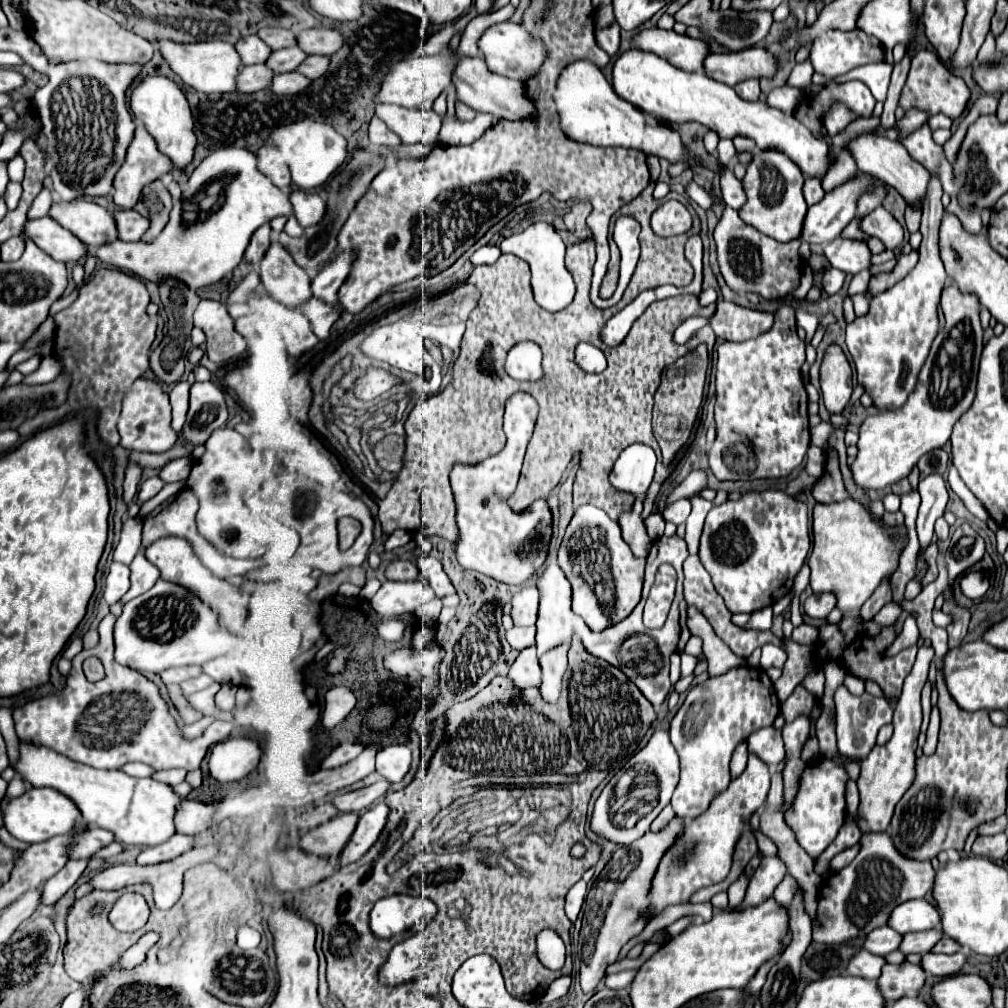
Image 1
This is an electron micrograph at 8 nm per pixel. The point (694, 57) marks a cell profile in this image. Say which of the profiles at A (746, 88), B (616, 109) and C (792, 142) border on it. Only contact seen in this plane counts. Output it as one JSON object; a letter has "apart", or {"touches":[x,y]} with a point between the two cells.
{"A":"apart","B":"apart","C":{"touches":[667,61]}}

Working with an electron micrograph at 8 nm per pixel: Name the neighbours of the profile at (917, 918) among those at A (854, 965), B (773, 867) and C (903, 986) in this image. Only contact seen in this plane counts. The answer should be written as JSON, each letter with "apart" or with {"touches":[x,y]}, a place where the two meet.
{"A":"apart","B":"apart","C":"apart"}

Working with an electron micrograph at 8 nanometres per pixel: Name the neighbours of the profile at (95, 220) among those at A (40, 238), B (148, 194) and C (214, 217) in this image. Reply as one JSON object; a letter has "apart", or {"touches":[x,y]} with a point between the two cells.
{"A":{"touches":[67,230]},"B":"apart","C":{"touches":[105,242]}}

